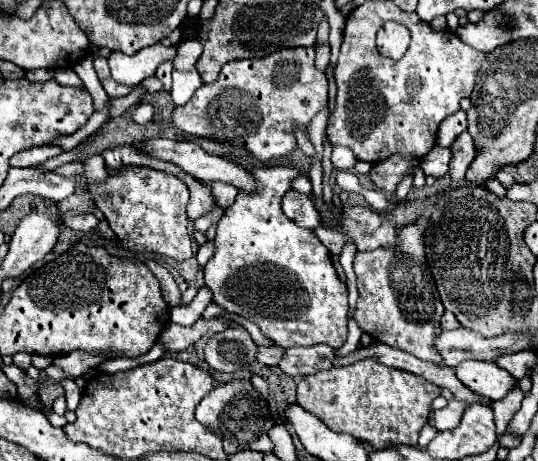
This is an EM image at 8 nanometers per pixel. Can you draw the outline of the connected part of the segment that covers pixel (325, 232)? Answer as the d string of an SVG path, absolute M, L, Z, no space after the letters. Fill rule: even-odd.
M320 225L314 229L314 233L319 237L320 241L328 248L332 255L339 255L343 249L346 238L336 229L324 229Z

